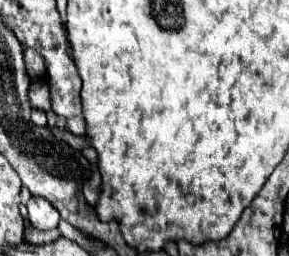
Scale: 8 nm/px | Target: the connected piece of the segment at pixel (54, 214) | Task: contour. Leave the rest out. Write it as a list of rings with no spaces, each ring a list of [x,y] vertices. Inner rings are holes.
[[[32,195],[26,207],[28,207],[28,219],[36,229],[54,229],[60,221],[58,211],[44,197]]]

